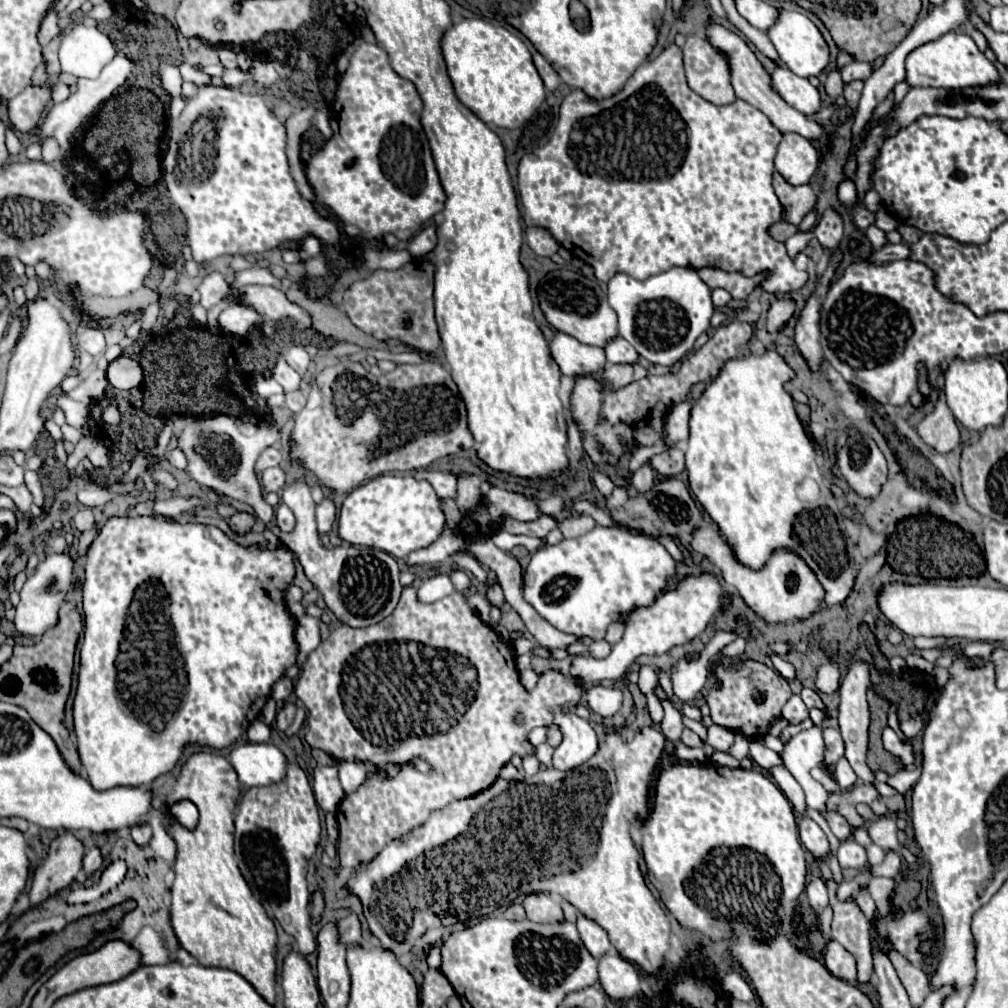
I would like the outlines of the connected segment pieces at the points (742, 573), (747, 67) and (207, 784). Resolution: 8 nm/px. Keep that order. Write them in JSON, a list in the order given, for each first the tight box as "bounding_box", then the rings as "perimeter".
[{"bounding_box":[692,522,824,624],"perimeter":[[[704,522],[698,526],[698,530],[692,536],[692,548],[700,554],[704,554],[722,574],[722,578],[734,586],[744,602],[766,622],[784,622],[794,624],[796,620],[804,620],[812,616],[824,598],[824,588],[820,582],[816,582],[816,574],[808,570],[808,564],[800,554],[792,554],[792,550],[774,550],[770,560],[760,570],[748,570],[742,562],[738,562],[736,552],[728,542],[724,542],[718,526],[714,522]]]},{"bounding_box":[706,26,826,140],"perimeter":[[[710,26],[706,30],[710,42],[720,48],[728,60],[730,60],[730,68],[732,68],[732,86],[734,86],[734,92],[736,92],[736,98],[756,106],[760,112],[764,112],[770,122],[782,132],[796,132],[808,140],[822,140],[822,136],[826,134],[824,126],[816,120],[810,120],[806,114],[800,114],[800,110],[792,110],[792,106],[788,106],[784,102],[784,98],[780,98],[780,94],[776,94],[776,90],[772,90],[772,78],[768,78],[768,72],[764,70],[764,66],[758,62],[758,58],[754,56],[754,52],[744,44],[744,40],[736,34],[732,34],[730,30],[722,28],[722,26]]]},{"bounding_box":[164,752,276,1006],"perimeter":[[[196,752],[192,754],[186,764],[182,766],[180,776],[174,780],[172,788],[164,796],[166,808],[190,800],[196,804],[200,818],[194,830],[188,830],[186,826],[180,826],[176,820],[168,822],[168,832],[174,838],[178,846],[176,862],[174,862],[174,884],[170,888],[172,892],[172,902],[170,902],[170,920],[172,928],[176,932],[176,938],[180,946],[190,952],[202,966],[216,966],[216,968],[226,968],[232,972],[238,972],[244,976],[254,990],[272,1006],[276,1006],[276,928],[272,918],[266,914],[266,910],[260,906],[256,896],[252,894],[250,886],[242,878],[238,864],[234,860],[234,822],[232,822],[232,812],[240,796],[240,782],[238,776],[228,764],[226,758],[212,754],[212,752]]]}]

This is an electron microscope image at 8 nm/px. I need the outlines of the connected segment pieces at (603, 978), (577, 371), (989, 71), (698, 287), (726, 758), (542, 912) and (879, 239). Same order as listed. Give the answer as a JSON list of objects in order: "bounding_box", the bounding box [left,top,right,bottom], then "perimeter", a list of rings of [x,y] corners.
[{"bounding_box":[598,952,640,1002],"perimeter":[[[608,952],[600,956],[598,972],[602,988],[616,1002],[626,1002],[626,998],[640,994],[640,976],[628,960],[620,958],[620,954]]]},{"bounding_box":[550,332,606,378],"perimeter":[[[556,332],[554,340],[550,342],[550,354],[560,366],[560,372],[570,378],[592,376],[602,372],[606,366],[604,348],[586,346],[564,332]]]},{"bounding_box":[906,32,1000,88],"perimeter":[[[948,32],[936,42],[926,42],[908,54],[906,58],[906,80],[910,86],[938,86],[938,88],[966,88],[984,86],[998,82],[1000,74],[994,64],[978,50],[968,34]]]},{"bounding_box":[608,268,714,366],"perimeter":[[[670,268],[648,280],[616,274],[608,282],[608,302],[618,314],[618,334],[628,340],[646,362],[660,366],[672,366],[682,360],[696,338],[710,328],[714,314],[710,288],[692,268]]]},{"bounding_box":[710,751,740,768],"perimeter":[[[715,751],[710,757],[711,761],[718,766],[728,766],[728,768],[740,768],[740,760],[726,752]]]},{"bounding_box":[524,892,564,922],"perimeter":[[[544,892],[528,894],[524,898],[524,910],[532,922],[558,922],[564,918],[558,898]]]},{"bounding_box":[866,226,888,252],"perimeter":[[[868,226],[866,236],[868,236],[868,240],[870,240],[870,244],[872,244],[872,250],[874,250],[874,252],[878,252],[880,248],[884,248],[884,246],[888,244],[886,234],[884,234],[878,226]]]}]

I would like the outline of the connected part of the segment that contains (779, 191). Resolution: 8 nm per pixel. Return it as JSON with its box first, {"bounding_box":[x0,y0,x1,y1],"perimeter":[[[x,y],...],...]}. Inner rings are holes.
{"bounding_box":[774,174,818,224],"perimeter":[[[774,174],[774,192],[784,208],[782,218],[792,224],[800,224],[808,210],[814,210],[818,204],[818,196],[810,184],[788,186],[788,182],[780,178],[780,174]]]}

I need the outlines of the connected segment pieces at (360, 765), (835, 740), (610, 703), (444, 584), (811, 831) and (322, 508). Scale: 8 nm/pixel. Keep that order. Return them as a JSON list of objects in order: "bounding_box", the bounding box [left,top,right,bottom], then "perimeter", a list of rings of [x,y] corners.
[{"bounding_box":[338,762,374,792],"perimeter":[[[338,762],[338,772],[340,772],[340,782],[344,792],[356,790],[368,772],[372,772],[374,766],[368,762]]]},{"bounding_box":[822,730,844,770],"perimeter":[[[824,730],[824,758],[822,770],[830,770],[842,756],[844,756],[844,742],[838,730]]]},{"bounding_box":[586,684,622,716],"perimeter":[[[598,684],[598,686],[588,688],[586,700],[588,700],[590,708],[594,712],[598,712],[600,716],[612,716],[618,712],[618,708],[622,704],[622,692]]]},{"bounding_box":[416,574,454,604],"perimeter":[[[436,574],[416,588],[416,598],[418,598],[418,602],[432,604],[452,592],[454,592],[454,586],[452,586],[450,578],[446,574]]]},{"bounding_box":[798,818,830,858],"perimeter":[[[808,818],[800,820],[798,828],[800,828],[802,844],[814,854],[814,858],[826,858],[828,852],[830,852],[830,844],[828,844],[828,838],[822,832],[822,828]]]},{"bounding_box":[316,498,336,534],"perimeter":[[[324,498],[322,504],[316,508],[316,522],[318,522],[318,534],[328,534],[332,524],[336,520],[336,508],[334,502]]]}]

